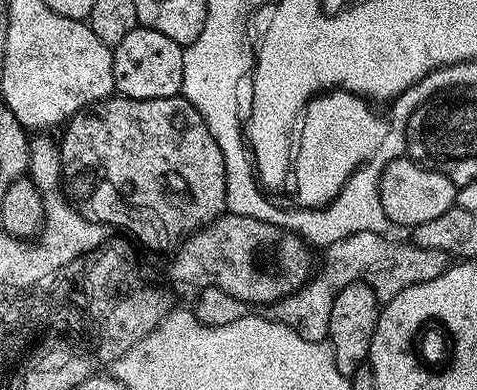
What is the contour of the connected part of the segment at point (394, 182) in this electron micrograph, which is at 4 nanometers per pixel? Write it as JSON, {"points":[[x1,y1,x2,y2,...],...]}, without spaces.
{"points":[[402,156,391,160,391,164,383,170,379,180,379,200,390,224,412,228,427,224,427,220,435,220,443,216,443,212,454,209,458,189,451,180,447,180,447,176,419,165,408,156]]}

